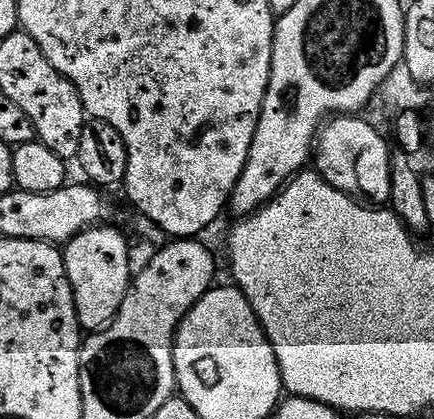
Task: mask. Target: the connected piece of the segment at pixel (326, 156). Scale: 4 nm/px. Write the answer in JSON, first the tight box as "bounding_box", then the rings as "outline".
{"bounding_box":[312,114,391,206],"outline":[[[338,114],[321,125],[312,152],[312,164],[322,179],[336,190],[361,198],[374,206],[382,206],[390,198],[391,145],[358,114]]]}

